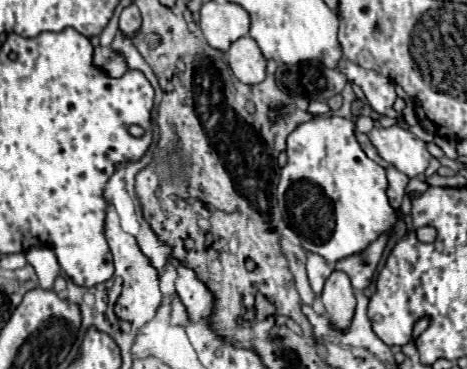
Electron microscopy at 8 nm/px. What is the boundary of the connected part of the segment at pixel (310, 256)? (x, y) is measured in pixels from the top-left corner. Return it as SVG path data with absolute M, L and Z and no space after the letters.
M307 253L307 273L309 273L309 283L313 287L313 291L317 293L317 297L323 291L323 283L329 277L329 273L333 271L333 267L323 259L317 257L317 253Z

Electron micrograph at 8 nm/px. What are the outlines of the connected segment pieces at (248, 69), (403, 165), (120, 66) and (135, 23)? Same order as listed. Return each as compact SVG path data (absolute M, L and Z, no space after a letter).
M249 35L239 37L231 45L227 55L229 55L229 67L233 69L235 77L241 83L255 85L265 79L267 61L265 57L261 57L261 49L257 49L257 43Z
M393 125L389 129L379 127L373 129L369 137L379 155L407 177L417 177L425 173L431 155L425 141L415 137L409 129L403 129L401 125Z
M117 55L115 59L111 59L105 67L103 67L111 77L121 77L125 71L127 71L127 65L125 65L125 57Z
M129 5L129 7L123 9L121 19L119 19L119 29L127 39L133 39L139 33L139 29L141 29L141 13L139 13L139 9L135 5Z

